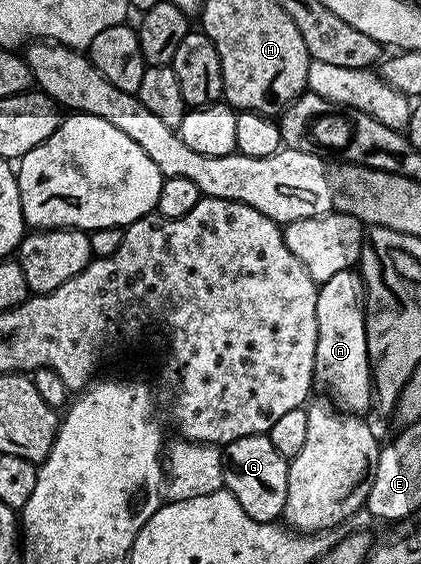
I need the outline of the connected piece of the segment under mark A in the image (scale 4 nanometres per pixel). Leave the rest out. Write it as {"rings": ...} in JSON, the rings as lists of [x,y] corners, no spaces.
{"rings":[[[354,270],[342,271],[319,287],[317,297],[317,349],[315,350],[315,379],[331,392],[330,398],[345,413],[363,413],[373,403],[370,355],[366,343],[364,315],[365,286]]]}

